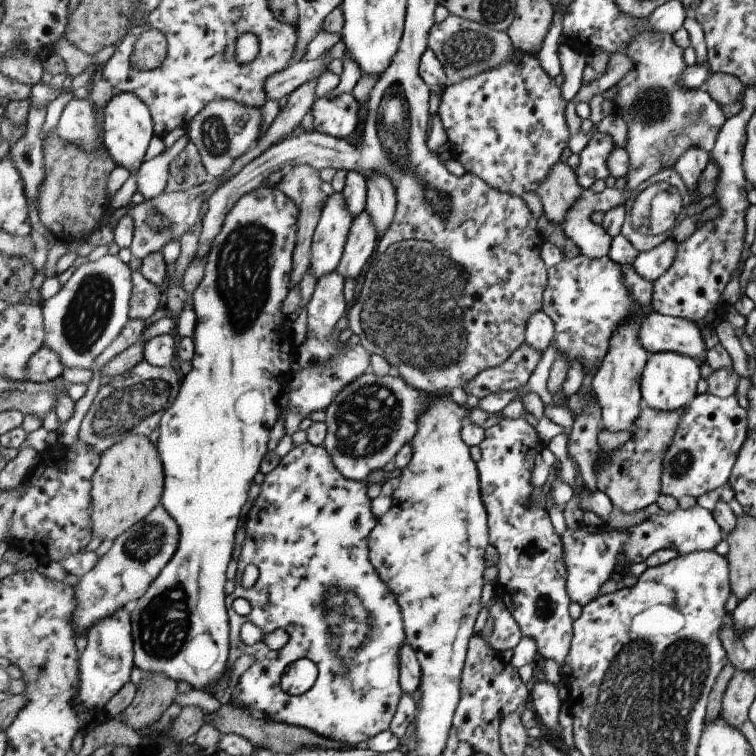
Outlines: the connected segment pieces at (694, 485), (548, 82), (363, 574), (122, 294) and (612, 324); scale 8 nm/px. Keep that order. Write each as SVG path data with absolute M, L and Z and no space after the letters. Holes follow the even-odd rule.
M706 392L693 397L682 413L671 442L665 449L662 492L675 500L681 496L697 498L709 490L727 484L744 440L746 439L746 410L741 408L735 395L719 398Z
M518 50L512 63L447 86L437 113L448 140L455 146L458 161L467 173L481 176L494 189L523 196L531 190L537 193L568 147L572 136L565 120L565 108L567 101L562 95L562 87L545 72L537 55Z
M309 442L291 449L288 454L281 459L279 466L271 474L262 477L261 494L249 510L244 524L246 536L242 546L241 556L239 560L237 560L237 573L234 579L235 589L228 595L228 602L235 602L237 598L245 598L251 606L251 612L248 615L242 616L235 612L235 608L229 607L228 613L231 620L229 671L223 681L206 689L209 690L211 694L215 694L217 697L220 696L221 700L229 700L227 704L235 704L235 706L241 706L241 708L255 710L256 713L267 714L271 719L279 721L280 723L287 723L318 732L328 739L333 739L338 743L345 743L351 747L355 747L357 744L369 740L369 738L375 738L377 734L381 734L381 732L385 732L385 730L390 730L391 723L393 722L394 716L398 711L399 703L404 695L404 690L400 683L400 654L401 649L408 639L404 625L404 614L397 595L394 595L392 588L389 588L389 585L381 578L380 572L370 559L370 536L373 529L377 526L377 523L379 523L379 519L373 514L372 499L367 496L367 490L369 490L369 482L353 480L346 477L337 468L333 455L324 446L316 447ZM251 564L254 564L258 568L259 575L254 586L245 590L245 588L241 586L241 580L243 580L242 570L243 568L247 568L247 566L251 566ZM245 622L251 622L258 626L263 631L263 634L269 634L269 632L273 632L273 630L277 630L277 628L283 628L289 636L288 642L278 651L271 650L263 640L254 645L247 646L247 644L241 640L241 626L243 626ZM243 655L253 657L254 663L246 671L240 672L237 670L237 660ZM299 659L314 659L317 663L319 674L317 682L305 694L293 695L282 687L282 676L287 666Z
M107 254L82 264L52 299L42 301L47 332L45 346L58 352L66 367L90 370L95 358L123 332L131 320L133 273L117 254Z
M580 254L573 260L565 258L557 266L551 267L548 275L549 284L544 292L542 310L556 324L555 349L568 355L568 364L575 358L581 358L583 374L595 368L595 372L598 372L616 328L637 311L643 311L638 308L625 284L624 266L609 256L592 259Z

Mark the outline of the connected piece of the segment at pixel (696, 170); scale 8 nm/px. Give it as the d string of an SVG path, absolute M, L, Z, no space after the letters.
M689 147L672 168L685 183L688 192L691 194L692 202L702 199L692 196L692 194L696 190L697 181L709 159L710 156L707 151L699 147Z

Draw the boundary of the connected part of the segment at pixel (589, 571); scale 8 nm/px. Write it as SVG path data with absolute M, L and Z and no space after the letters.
M695 504L690 508L681 509L680 507L665 512L659 510L647 517L642 523L629 527L628 529L609 529L603 531L603 528L595 532L589 532L585 525L568 529L562 534L564 540L565 562L568 565L568 591L573 602L577 602L581 607L592 603L601 592L603 584L609 584L609 580L614 580L613 576L618 575L618 564L620 557L625 559L628 557L628 564L637 564L637 562L646 562L646 560L654 553L663 549L674 550L677 555L688 555L697 551L713 551L716 544L722 541L723 532L720 525L715 521L712 513Z

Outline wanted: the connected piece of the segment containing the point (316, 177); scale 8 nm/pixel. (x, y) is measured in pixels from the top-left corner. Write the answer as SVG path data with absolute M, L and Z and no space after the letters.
M310 164L295 165L290 168L281 181L276 186L285 191L297 203L300 208L300 227L298 228L298 239L296 242L296 252L294 258L294 272L292 283L294 286L300 282L305 276L305 273L312 266L312 244L314 241L314 234L318 227L322 215L322 203L326 200L327 196L323 192L323 179L320 175L319 169L314 169Z

